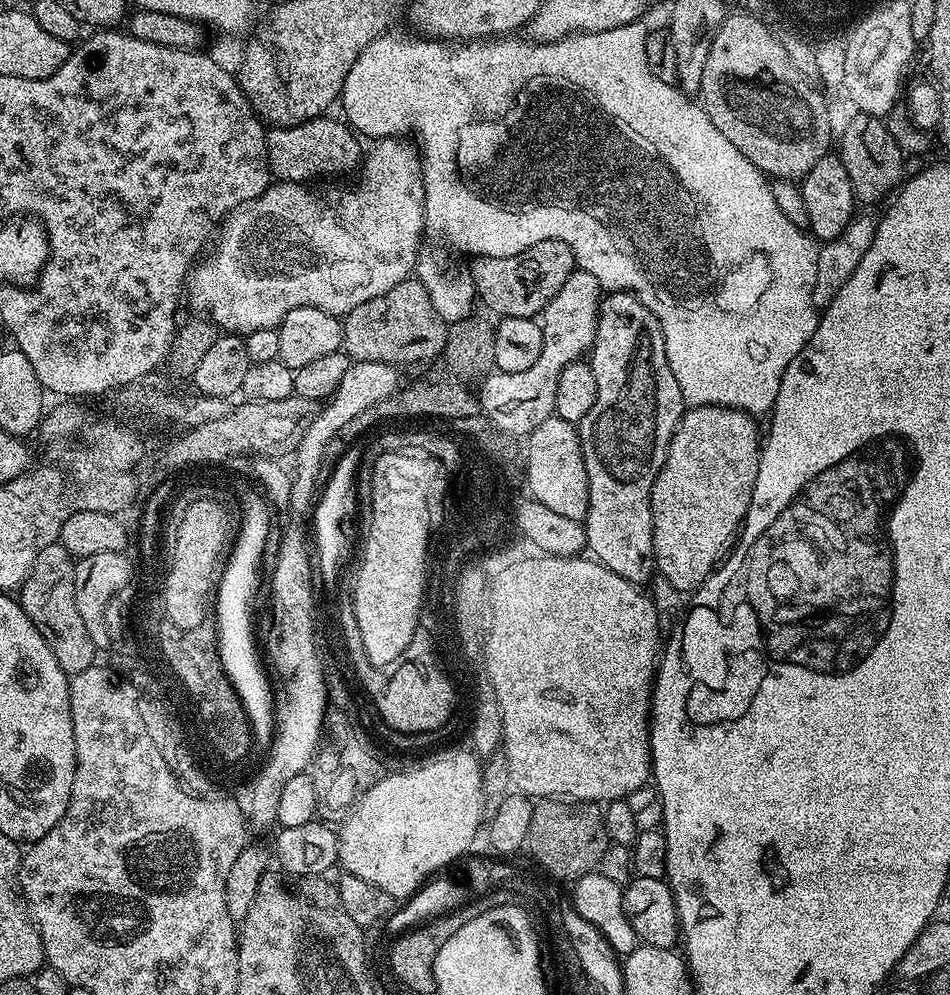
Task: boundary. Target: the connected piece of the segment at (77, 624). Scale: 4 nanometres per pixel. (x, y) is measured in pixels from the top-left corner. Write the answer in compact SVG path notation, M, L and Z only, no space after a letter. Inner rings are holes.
M60 543L46 546L38 558L34 558L34 566L30 566L30 574L18 589L20 605L24 613L38 626L42 638L54 650L54 658L58 658L58 666L68 673L69 677L77 676L82 670L93 667L97 663L98 653L90 638L90 630L86 630L86 622L82 622L82 614L78 614L78 602L74 590L77 561Z

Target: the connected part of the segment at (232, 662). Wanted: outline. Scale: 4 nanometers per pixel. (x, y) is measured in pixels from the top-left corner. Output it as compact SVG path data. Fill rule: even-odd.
M234 558L227 560L220 606L216 609L216 625L219 628L219 649L225 674L244 704L245 714L252 724L255 743L268 746L274 739L274 704L272 708L272 692L260 669L256 644L252 641L252 591L256 588L256 563L252 558L246 558L242 562Z

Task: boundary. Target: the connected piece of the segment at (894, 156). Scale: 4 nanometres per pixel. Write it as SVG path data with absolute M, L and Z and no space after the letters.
M853 115L853 120L844 128L844 133L838 136L838 155L846 166L846 174L850 178L850 186L854 190L857 201L861 205L876 204L883 196L891 197L897 191L898 185L905 179L904 151L890 138L887 123L879 116Z

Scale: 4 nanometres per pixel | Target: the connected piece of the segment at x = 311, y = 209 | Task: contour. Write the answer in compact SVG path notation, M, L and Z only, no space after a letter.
M384 138L372 149L367 149L362 160L362 172L365 176L360 180L360 188L316 188L320 186L309 186L308 184L290 184L287 182L269 183L267 190L258 198L246 202L240 208L234 209L224 219L218 229L218 240L220 245L211 249L212 256L205 255L193 267L187 281L186 292L193 296L202 307L208 308L207 315L217 328L228 334L247 334L259 328L276 328L284 321L290 310L299 308L321 308L330 313L331 316L344 318L355 307L362 306L364 302L385 295L392 287L409 279L413 275L420 252L420 235L424 236L426 225L424 222L424 173L422 161L417 149L404 138Z

